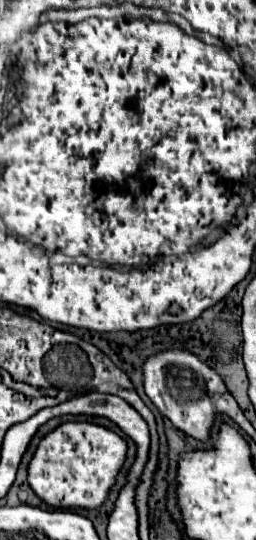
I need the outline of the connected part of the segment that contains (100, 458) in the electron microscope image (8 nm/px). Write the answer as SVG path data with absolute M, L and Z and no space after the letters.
M64 421L38 443L28 463L28 485L54 509L98 509L116 485L116 477L126 463L126 453L128 443L108 427L88 421Z

